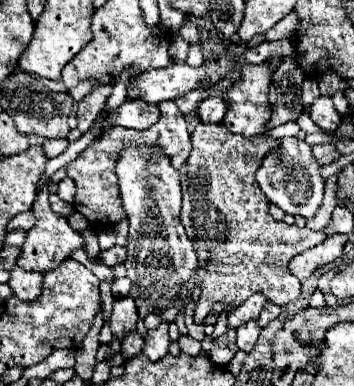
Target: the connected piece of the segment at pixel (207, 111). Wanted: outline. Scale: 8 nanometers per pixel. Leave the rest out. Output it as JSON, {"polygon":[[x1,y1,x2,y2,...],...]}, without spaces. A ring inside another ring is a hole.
{"polygon":[[208,96,198,106,198,116,202,122,222,122,226,104,220,96]]}

